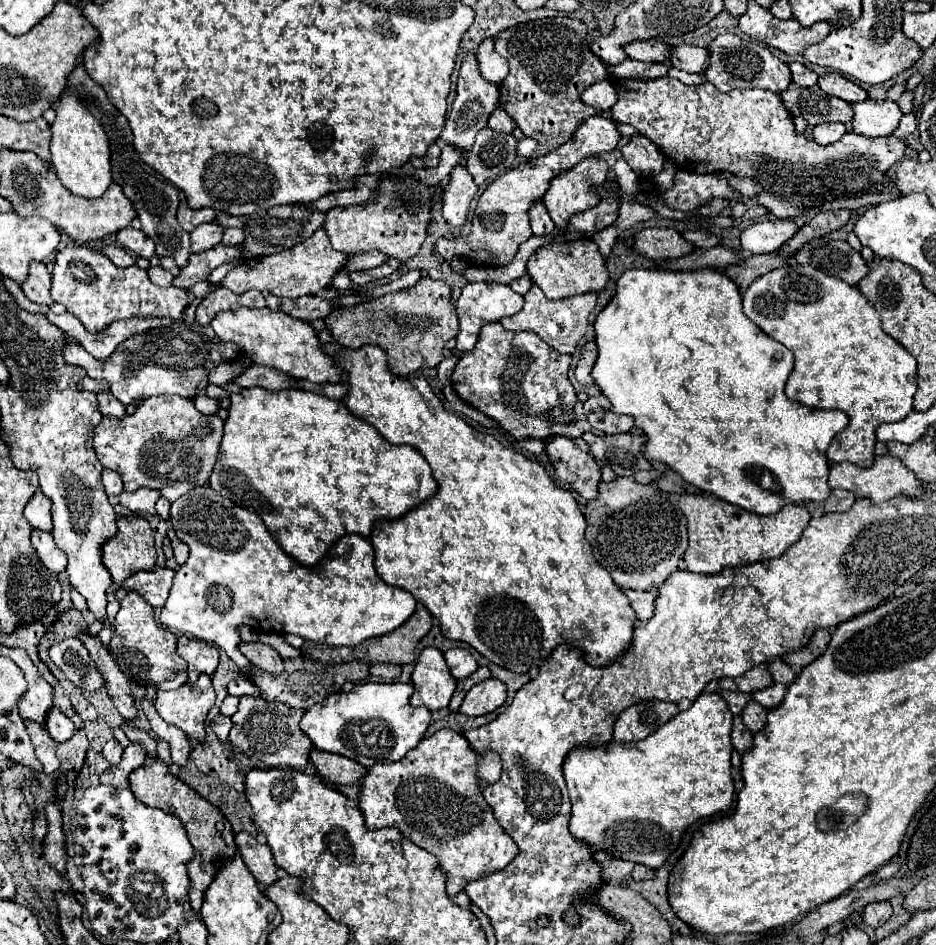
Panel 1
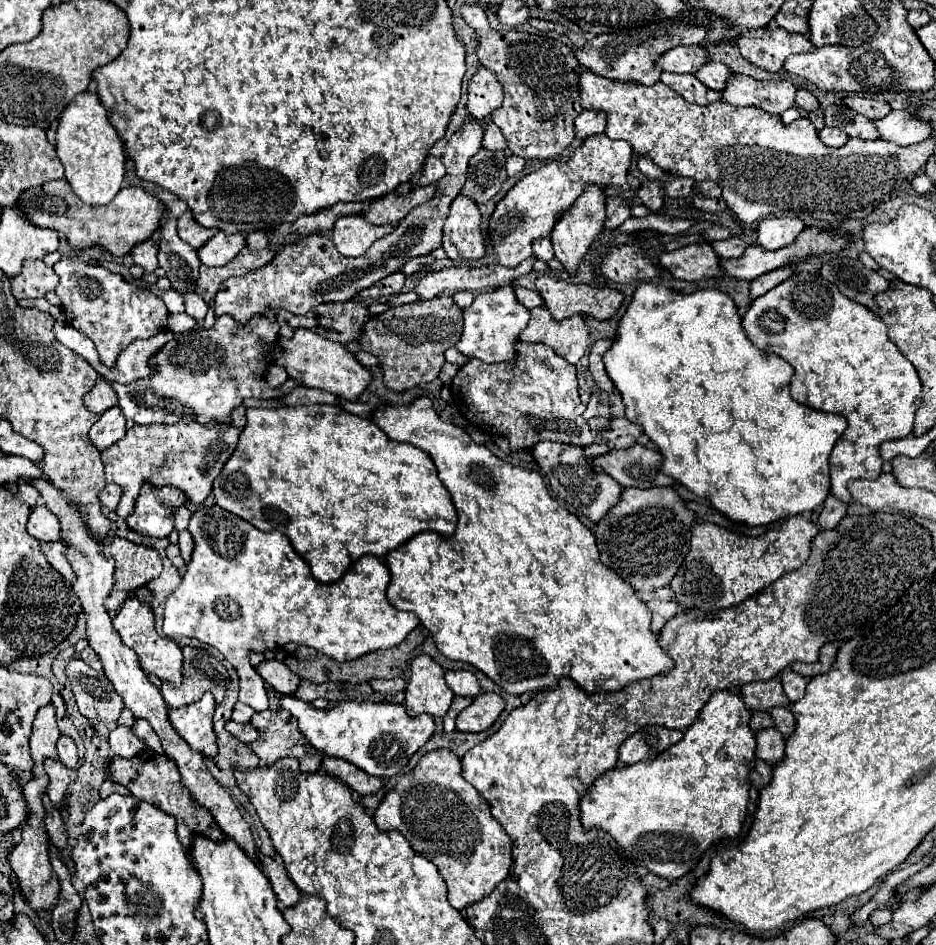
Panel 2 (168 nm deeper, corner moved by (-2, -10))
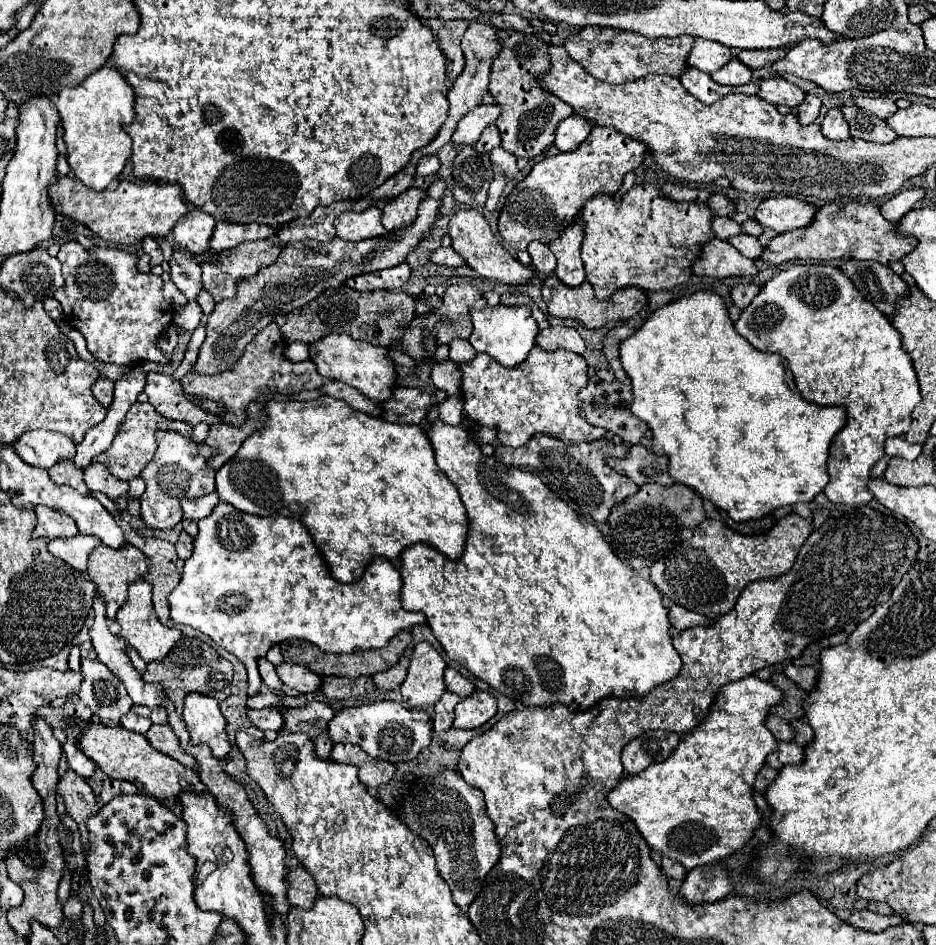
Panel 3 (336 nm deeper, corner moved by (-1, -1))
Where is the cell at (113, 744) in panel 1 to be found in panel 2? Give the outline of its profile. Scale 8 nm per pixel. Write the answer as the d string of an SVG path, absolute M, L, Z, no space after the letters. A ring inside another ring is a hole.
M117 726L109 734L109 744L113 750L113 756L121 758L133 758L141 750L145 750L145 744L131 732L129 726Z

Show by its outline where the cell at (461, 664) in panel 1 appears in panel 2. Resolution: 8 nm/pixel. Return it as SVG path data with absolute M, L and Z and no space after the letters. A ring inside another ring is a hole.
M449 670L445 674L445 680L447 680L447 686L457 696L471 696L471 698L475 698L481 692L477 676L473 672L469 672L469 670Z

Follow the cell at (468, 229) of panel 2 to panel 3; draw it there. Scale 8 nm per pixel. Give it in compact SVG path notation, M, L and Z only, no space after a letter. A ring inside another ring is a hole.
M458 209L448 223L448 233L452 237L452 247L458 255L462 255L468 265L486 279L498 281L498 283L506 283L506 285L530 285L532 283L532 273L530 267L522 265L518 259L514 259L504 247L502 243L494 237L494 233L490 231L488 221L480 215L480 211L476 209Z

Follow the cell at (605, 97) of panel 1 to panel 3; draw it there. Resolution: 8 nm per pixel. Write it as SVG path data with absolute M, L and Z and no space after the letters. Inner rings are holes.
M570 115L568 119L560 121L560 125L556 127L556 133L554 133L554 147L562 153L568 153L568 151L574 151L590 133L594 125L588 123L586 119L578 117L578 115Z

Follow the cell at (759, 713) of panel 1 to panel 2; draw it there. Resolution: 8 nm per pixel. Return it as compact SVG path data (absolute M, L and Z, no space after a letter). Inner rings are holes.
M775 728L757 730L755 740L757 740L757 750L755 750L757 758L765 760L767 764L775 764L775 762L779 762L783 758L785 738Z

